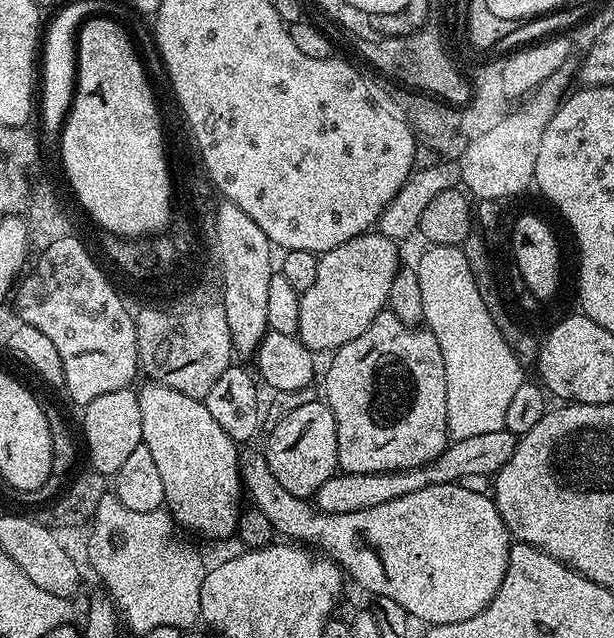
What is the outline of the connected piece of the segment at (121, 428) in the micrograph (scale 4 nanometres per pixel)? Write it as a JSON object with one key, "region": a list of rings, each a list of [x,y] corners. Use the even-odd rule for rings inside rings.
{"region":[[[132,387],[111,390],[111,394],[103,394],[95,398],[95,402],[84,405],[83,412],[81,428],[85,431],[85,448],[89,451],[88,463],[106,478],[116,477],[119,466],[143,443],[143,418],[139,414],[137,392]]]}

